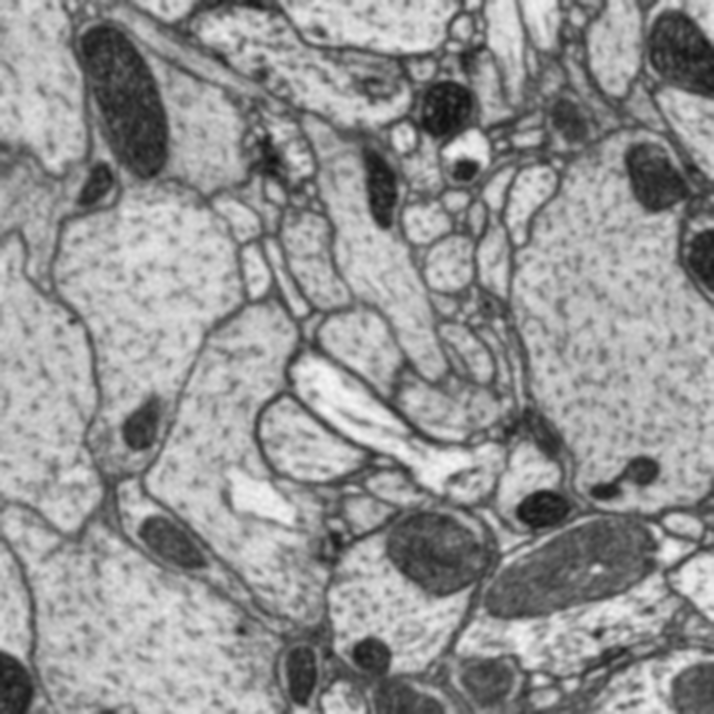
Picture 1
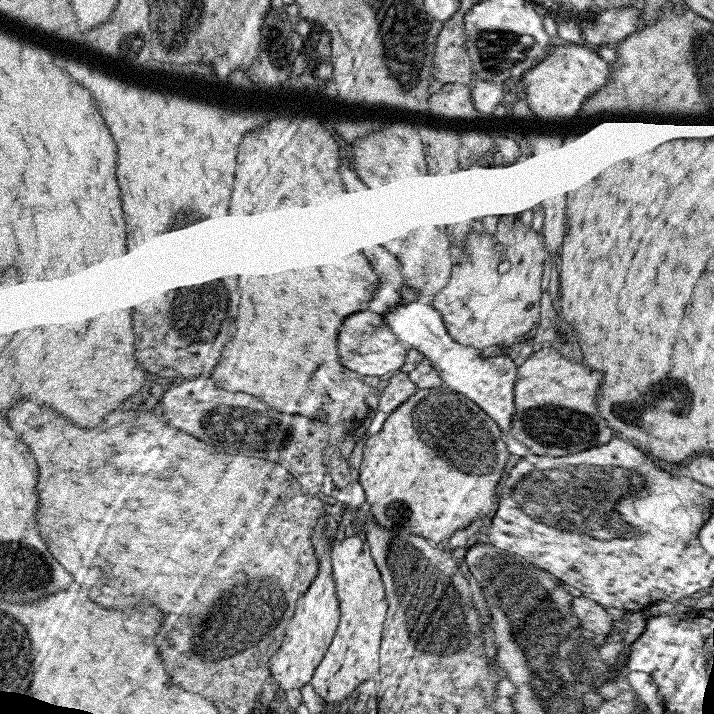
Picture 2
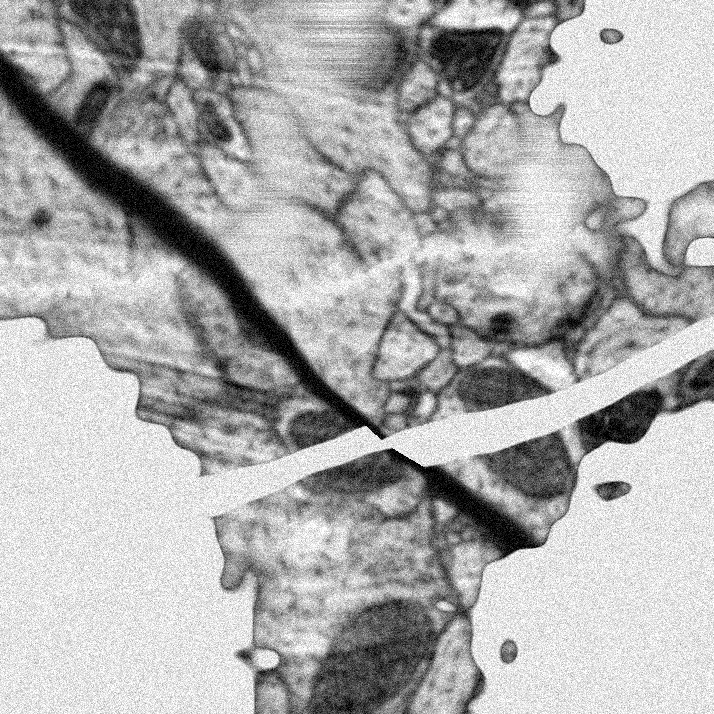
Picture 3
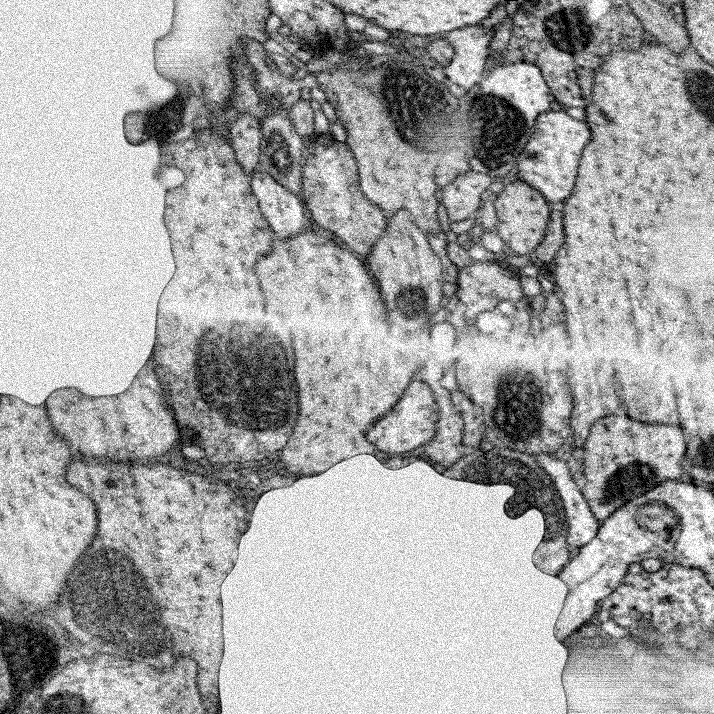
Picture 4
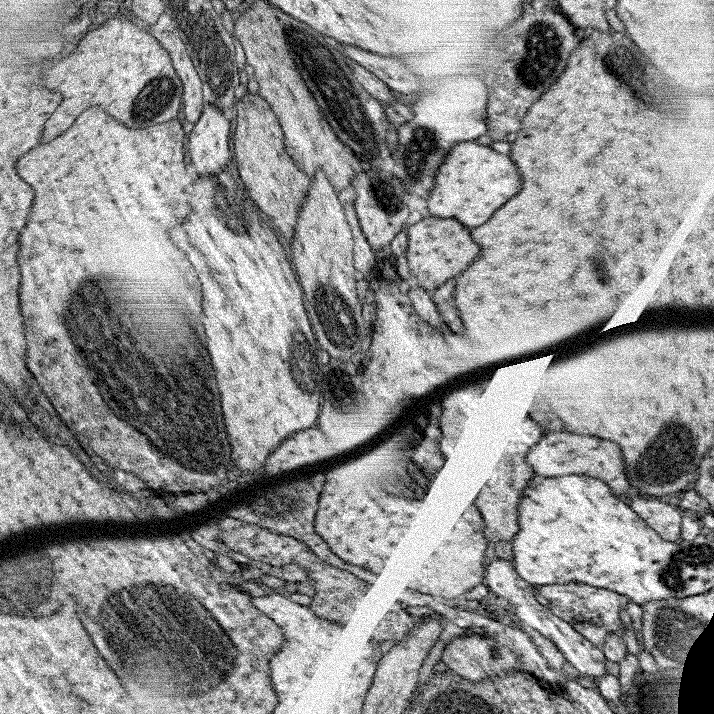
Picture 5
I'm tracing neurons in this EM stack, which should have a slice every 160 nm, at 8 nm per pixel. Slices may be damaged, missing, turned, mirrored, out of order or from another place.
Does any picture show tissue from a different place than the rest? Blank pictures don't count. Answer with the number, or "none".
none

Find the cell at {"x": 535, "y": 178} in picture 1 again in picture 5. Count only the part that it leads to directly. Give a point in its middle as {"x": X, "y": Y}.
{"x": 474, "y": 186}

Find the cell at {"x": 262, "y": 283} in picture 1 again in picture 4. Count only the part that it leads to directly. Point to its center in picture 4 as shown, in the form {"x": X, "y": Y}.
{"x": 287, "y": 215}

